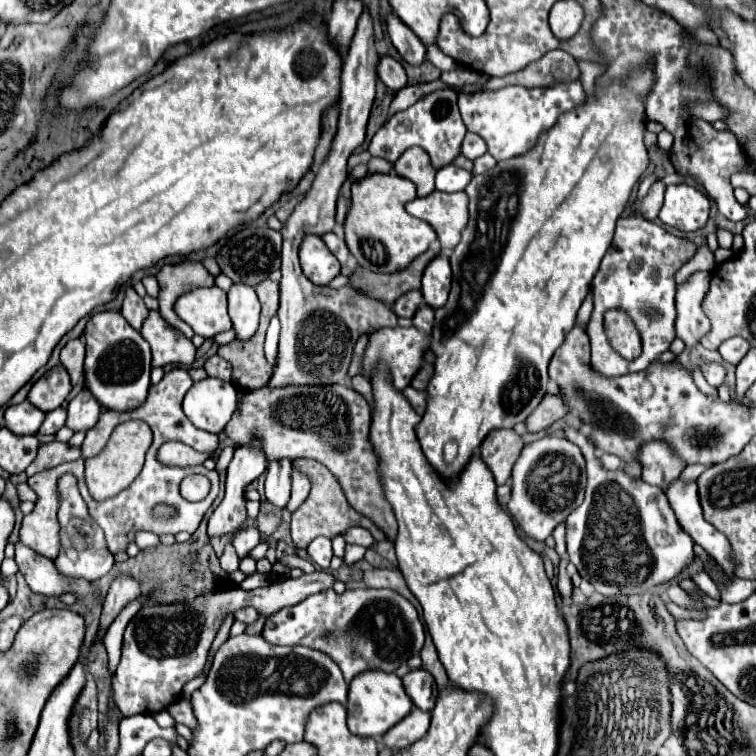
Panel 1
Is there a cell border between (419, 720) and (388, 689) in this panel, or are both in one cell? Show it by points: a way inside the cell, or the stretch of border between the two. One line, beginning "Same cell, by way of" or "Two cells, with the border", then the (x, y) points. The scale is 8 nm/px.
Two cells, with the border (381, 739), (390, 728), (393, 728), (400, 720), (403, 720), (415, 707)

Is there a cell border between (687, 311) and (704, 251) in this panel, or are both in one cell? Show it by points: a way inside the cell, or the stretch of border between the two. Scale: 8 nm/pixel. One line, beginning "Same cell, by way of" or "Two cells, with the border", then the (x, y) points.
Two cells, with the border (677, 286), (681, 286), (696, 272), (706, 271), (711, 273)

